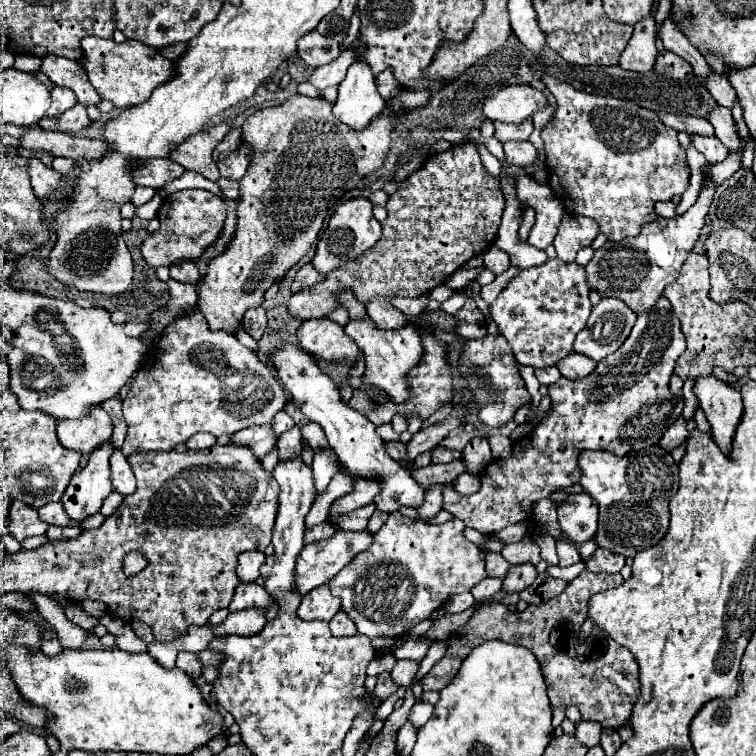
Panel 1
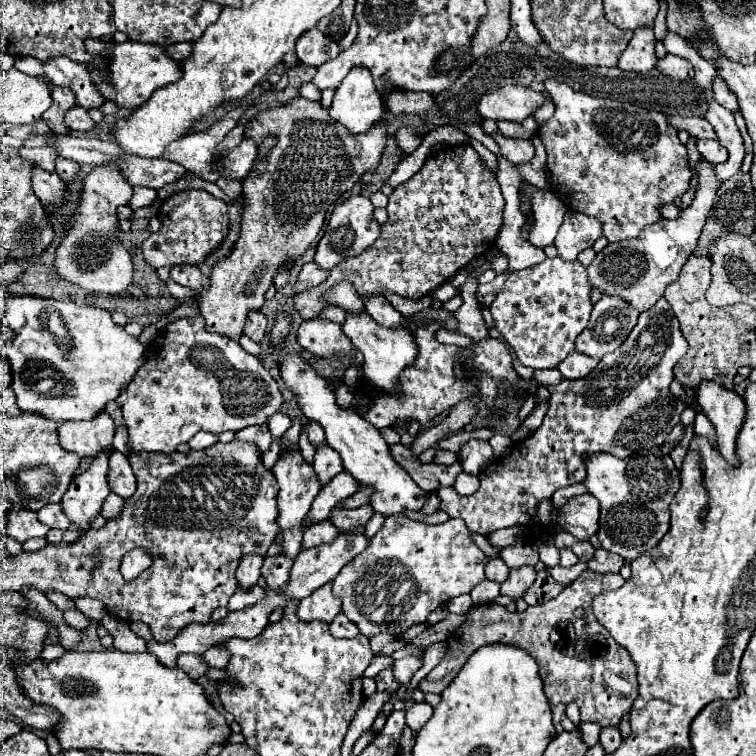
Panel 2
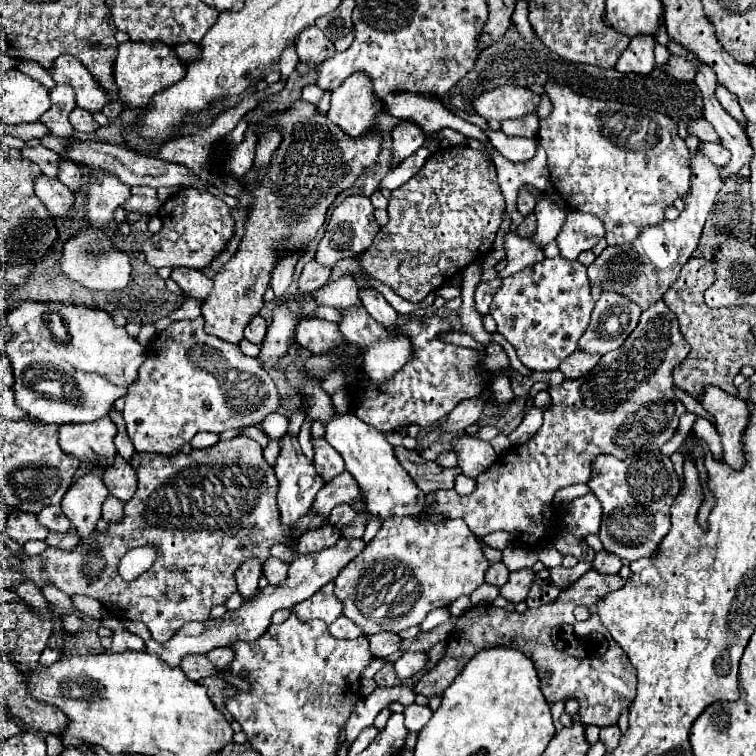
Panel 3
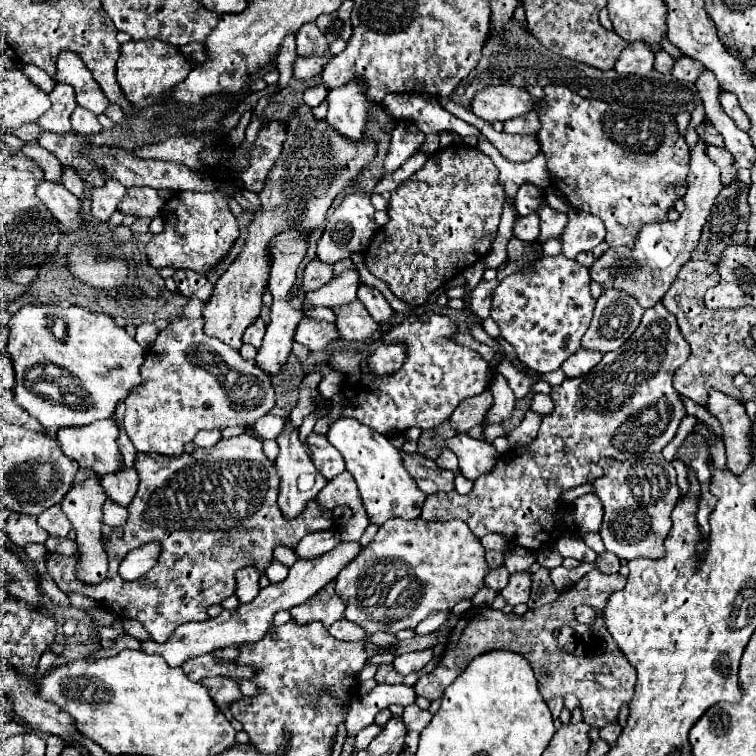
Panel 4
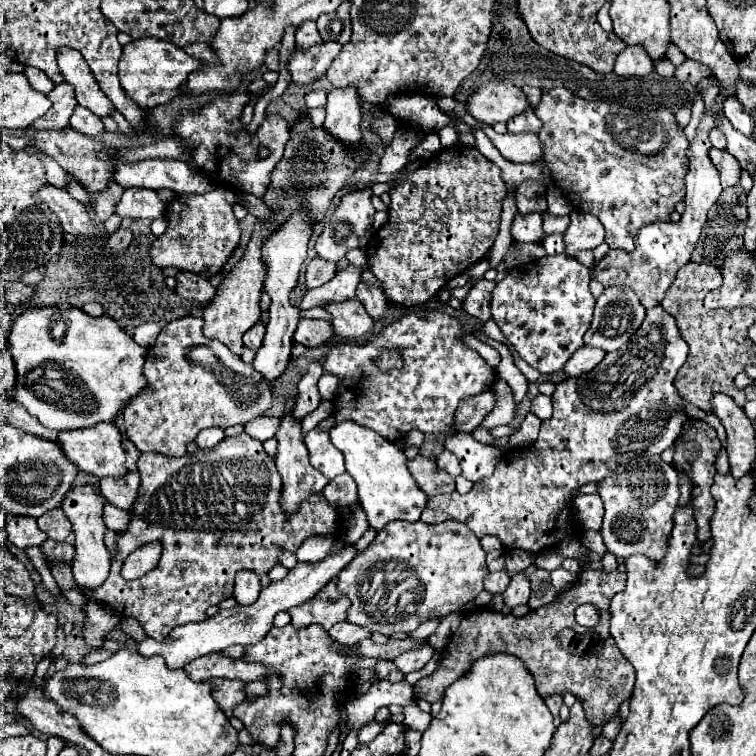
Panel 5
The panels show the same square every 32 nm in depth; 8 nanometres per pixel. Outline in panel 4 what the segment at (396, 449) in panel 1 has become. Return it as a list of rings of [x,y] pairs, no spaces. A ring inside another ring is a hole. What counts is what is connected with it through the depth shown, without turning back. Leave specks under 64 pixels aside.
[[[400,450],[400,452],[402,452],[404,468],[410,472],[410,476],[416,480],[416,484],[420,486],[422,492],[434,494],[440,490],[448,492],[454,488],[456,472],[448,472],[448,470],[436,466],[434,460],[428,460],[422,454],[408,454],[404,450]]]

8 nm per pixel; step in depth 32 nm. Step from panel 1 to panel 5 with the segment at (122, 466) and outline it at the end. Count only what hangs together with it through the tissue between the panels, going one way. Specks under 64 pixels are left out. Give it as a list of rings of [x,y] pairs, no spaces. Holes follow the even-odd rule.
[[[128,472],[128,476],[122,476],[120,480],[112,480],[112,478],[100,480],[100,492],[104,494],[104,498],[126,512],[130,512],[136,500],[138,486],[140,486],[138,472]]]

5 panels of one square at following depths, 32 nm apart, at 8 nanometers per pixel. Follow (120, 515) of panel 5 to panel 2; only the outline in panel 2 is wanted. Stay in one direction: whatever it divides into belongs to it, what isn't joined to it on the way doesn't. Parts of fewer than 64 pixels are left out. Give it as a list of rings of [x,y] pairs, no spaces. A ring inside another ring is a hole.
[[[114,492],[104,500],[104,506],[102,506],[102,516],[106,518],[106,520],[110,520],[110,518],[116,518],[118,514],[120,514],[120,510],[122,510],[122,506],[124,506],[124,500],[120,500],[120,496],[116,496]]]

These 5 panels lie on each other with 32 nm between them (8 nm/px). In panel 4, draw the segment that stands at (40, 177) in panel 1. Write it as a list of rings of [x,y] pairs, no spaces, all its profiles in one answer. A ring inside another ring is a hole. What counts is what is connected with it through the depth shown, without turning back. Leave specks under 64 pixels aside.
[[[40,180],[36,186],[36,196],[46,204],[46,208],[70,230],[70,228],[80,228],[82,218],[78,216],[80,212],[80,202],[78,198],[60,182],[50,182],[50,180]]]

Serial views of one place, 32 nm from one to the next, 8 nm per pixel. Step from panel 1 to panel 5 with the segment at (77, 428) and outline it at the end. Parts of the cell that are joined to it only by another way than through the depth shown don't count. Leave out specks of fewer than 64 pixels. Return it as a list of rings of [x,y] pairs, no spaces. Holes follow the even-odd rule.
[[[104,422],[96,424],[96,428],[80,428],[72,432],[60,432],[60,448],[64,450],[66,458],[72,460],[80,470],[94,474],[96,478],[104,476],[114,476],[120,478],[128,470],[124,466],[124,450],[120,446],[120,430],[116,428],[114,422]]]

